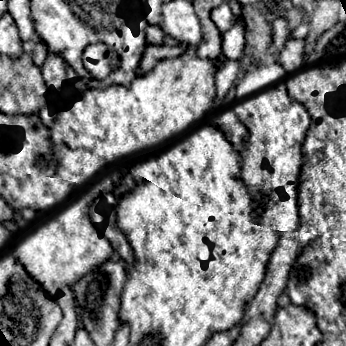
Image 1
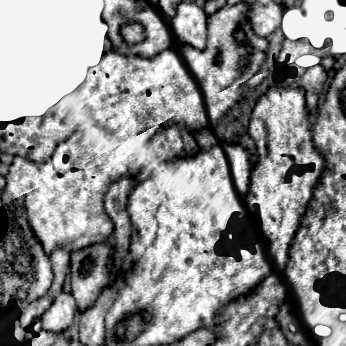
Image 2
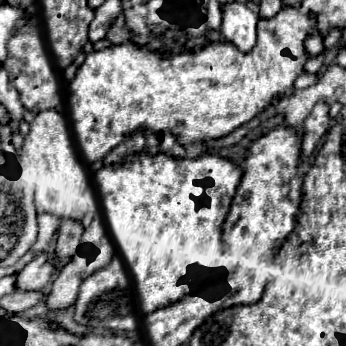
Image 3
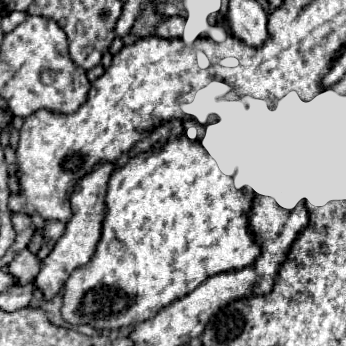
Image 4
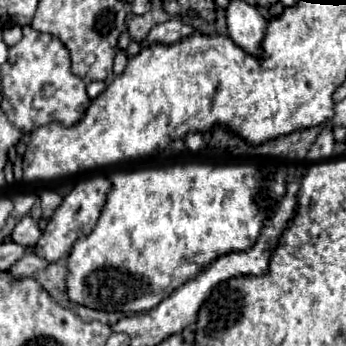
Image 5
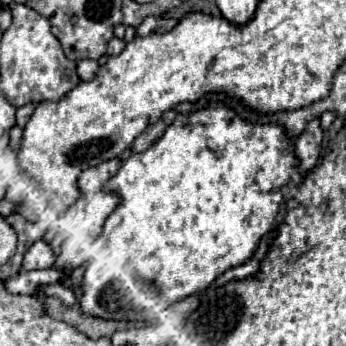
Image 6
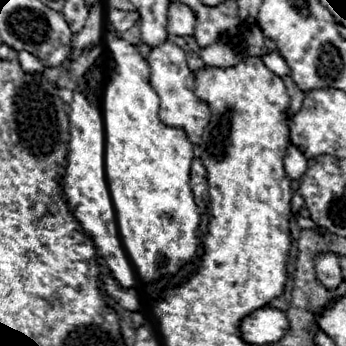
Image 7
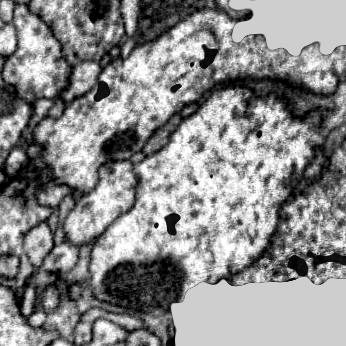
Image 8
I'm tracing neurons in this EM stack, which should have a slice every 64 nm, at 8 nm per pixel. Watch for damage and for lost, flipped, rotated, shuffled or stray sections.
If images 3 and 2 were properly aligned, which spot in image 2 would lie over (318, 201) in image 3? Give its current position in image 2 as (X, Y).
(329, 162)

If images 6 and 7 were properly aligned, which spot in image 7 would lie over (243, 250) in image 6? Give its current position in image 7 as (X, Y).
(74, 185)

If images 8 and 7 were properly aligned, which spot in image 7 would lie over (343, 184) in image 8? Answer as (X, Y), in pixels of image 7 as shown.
(77, 303)

